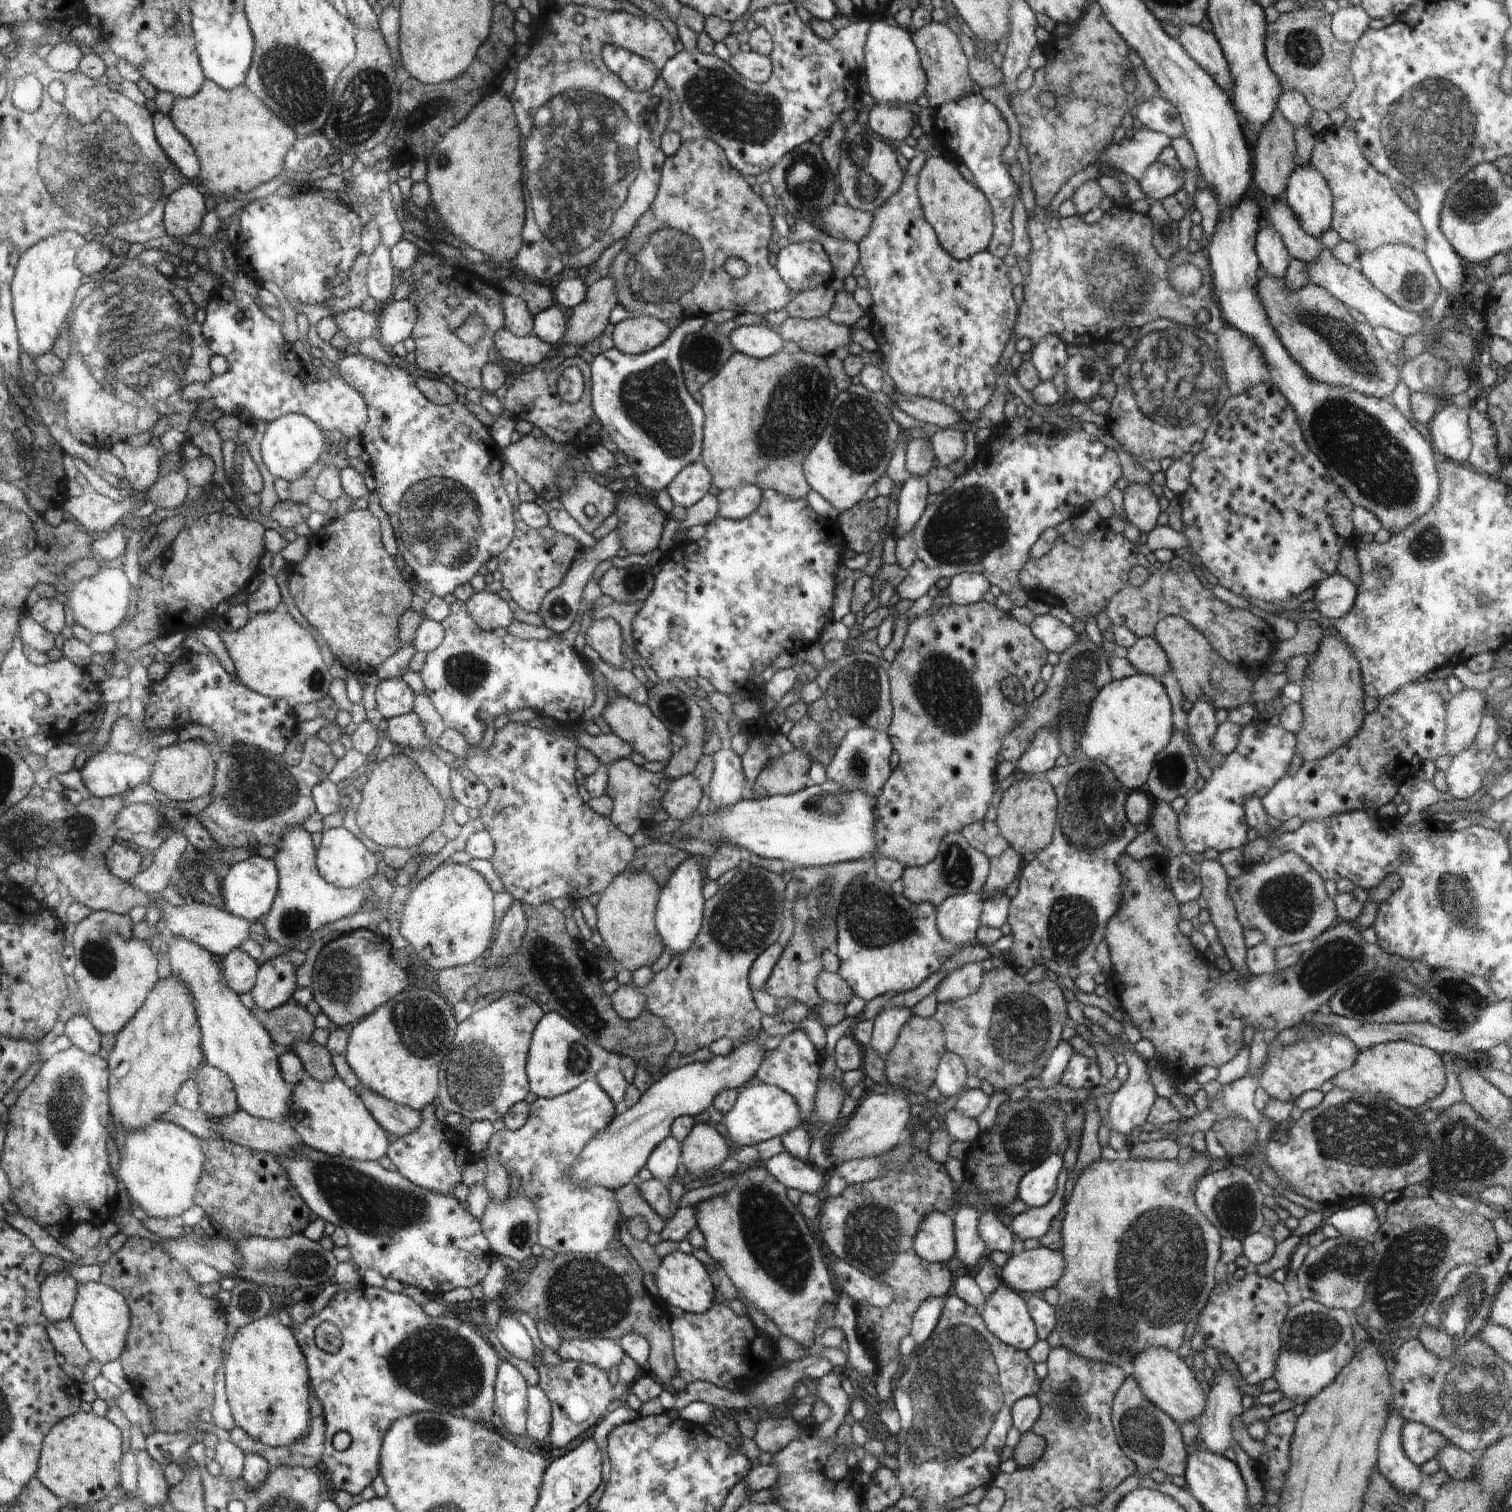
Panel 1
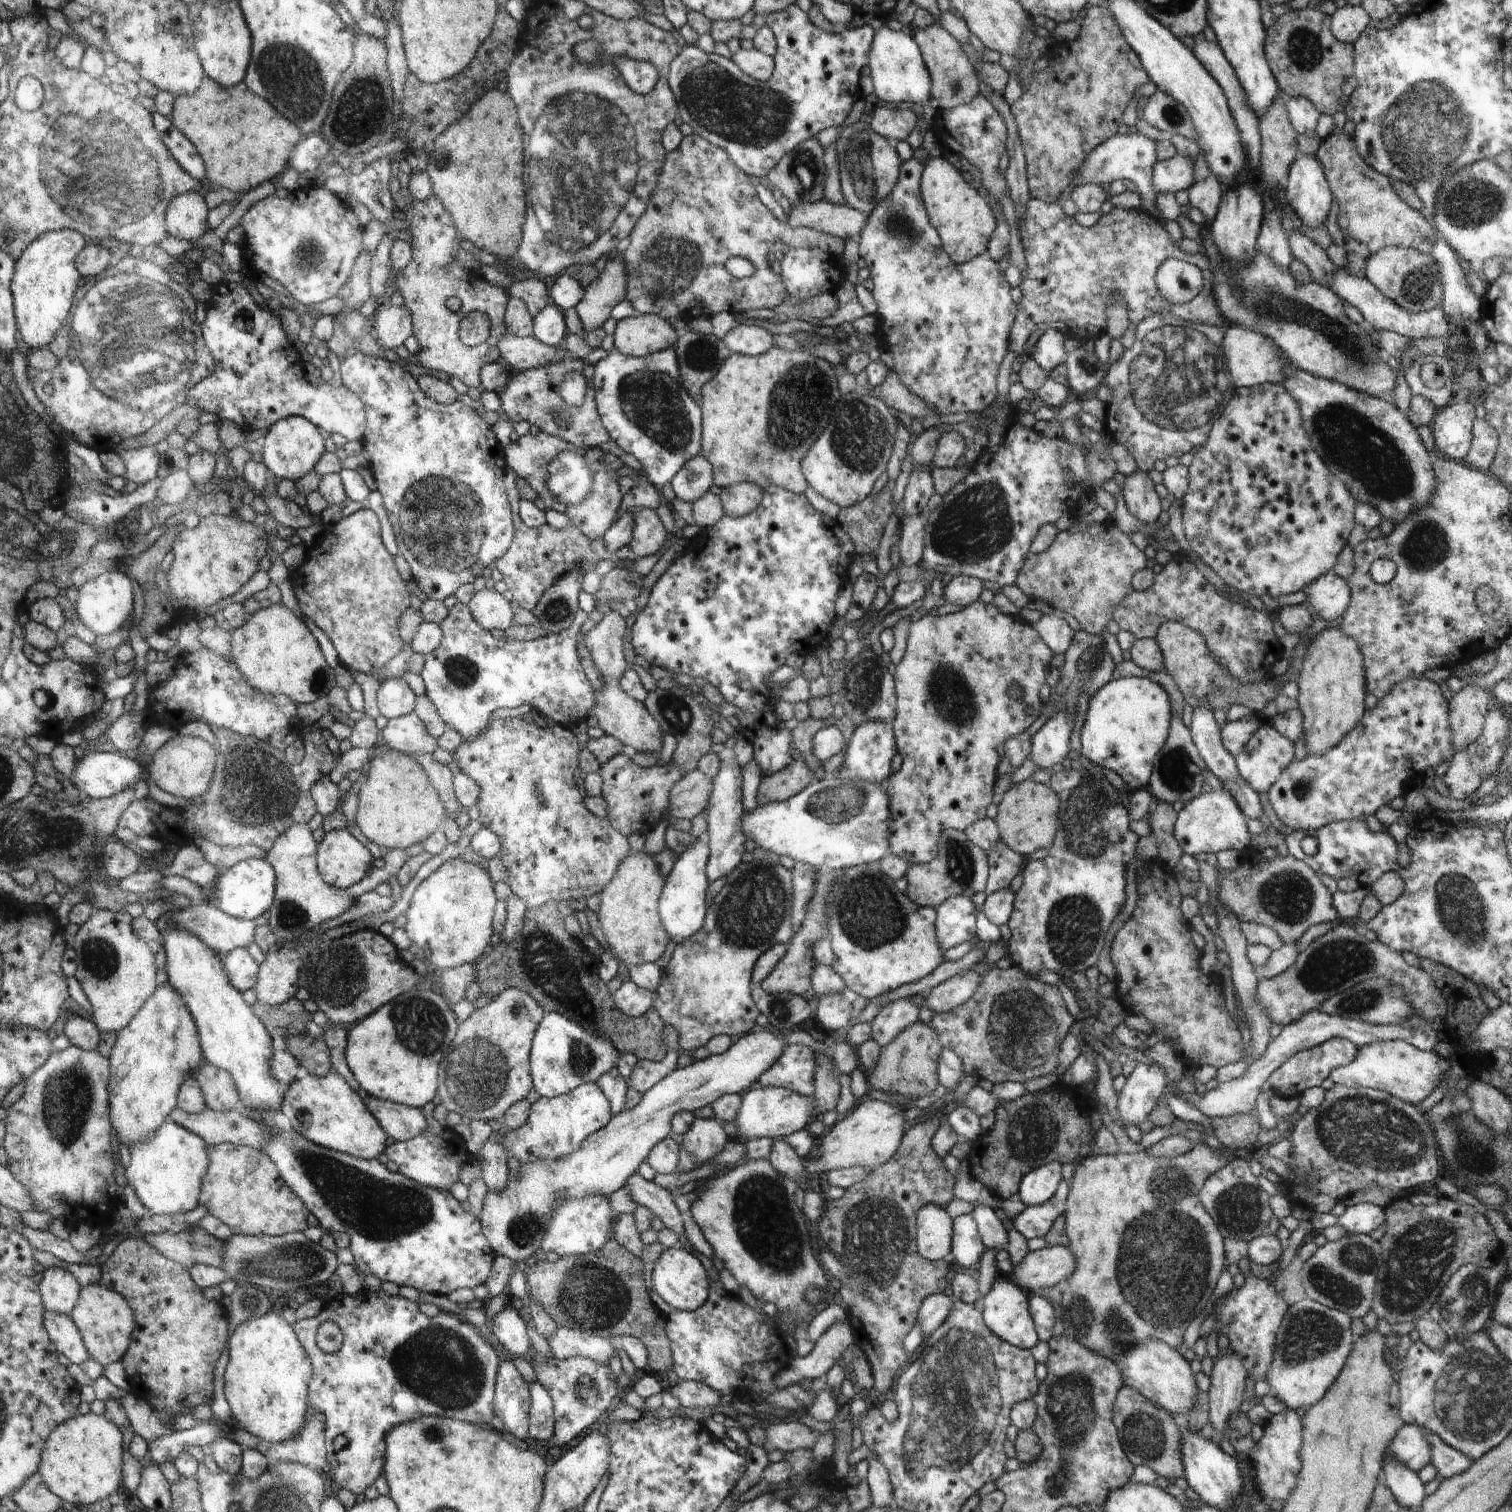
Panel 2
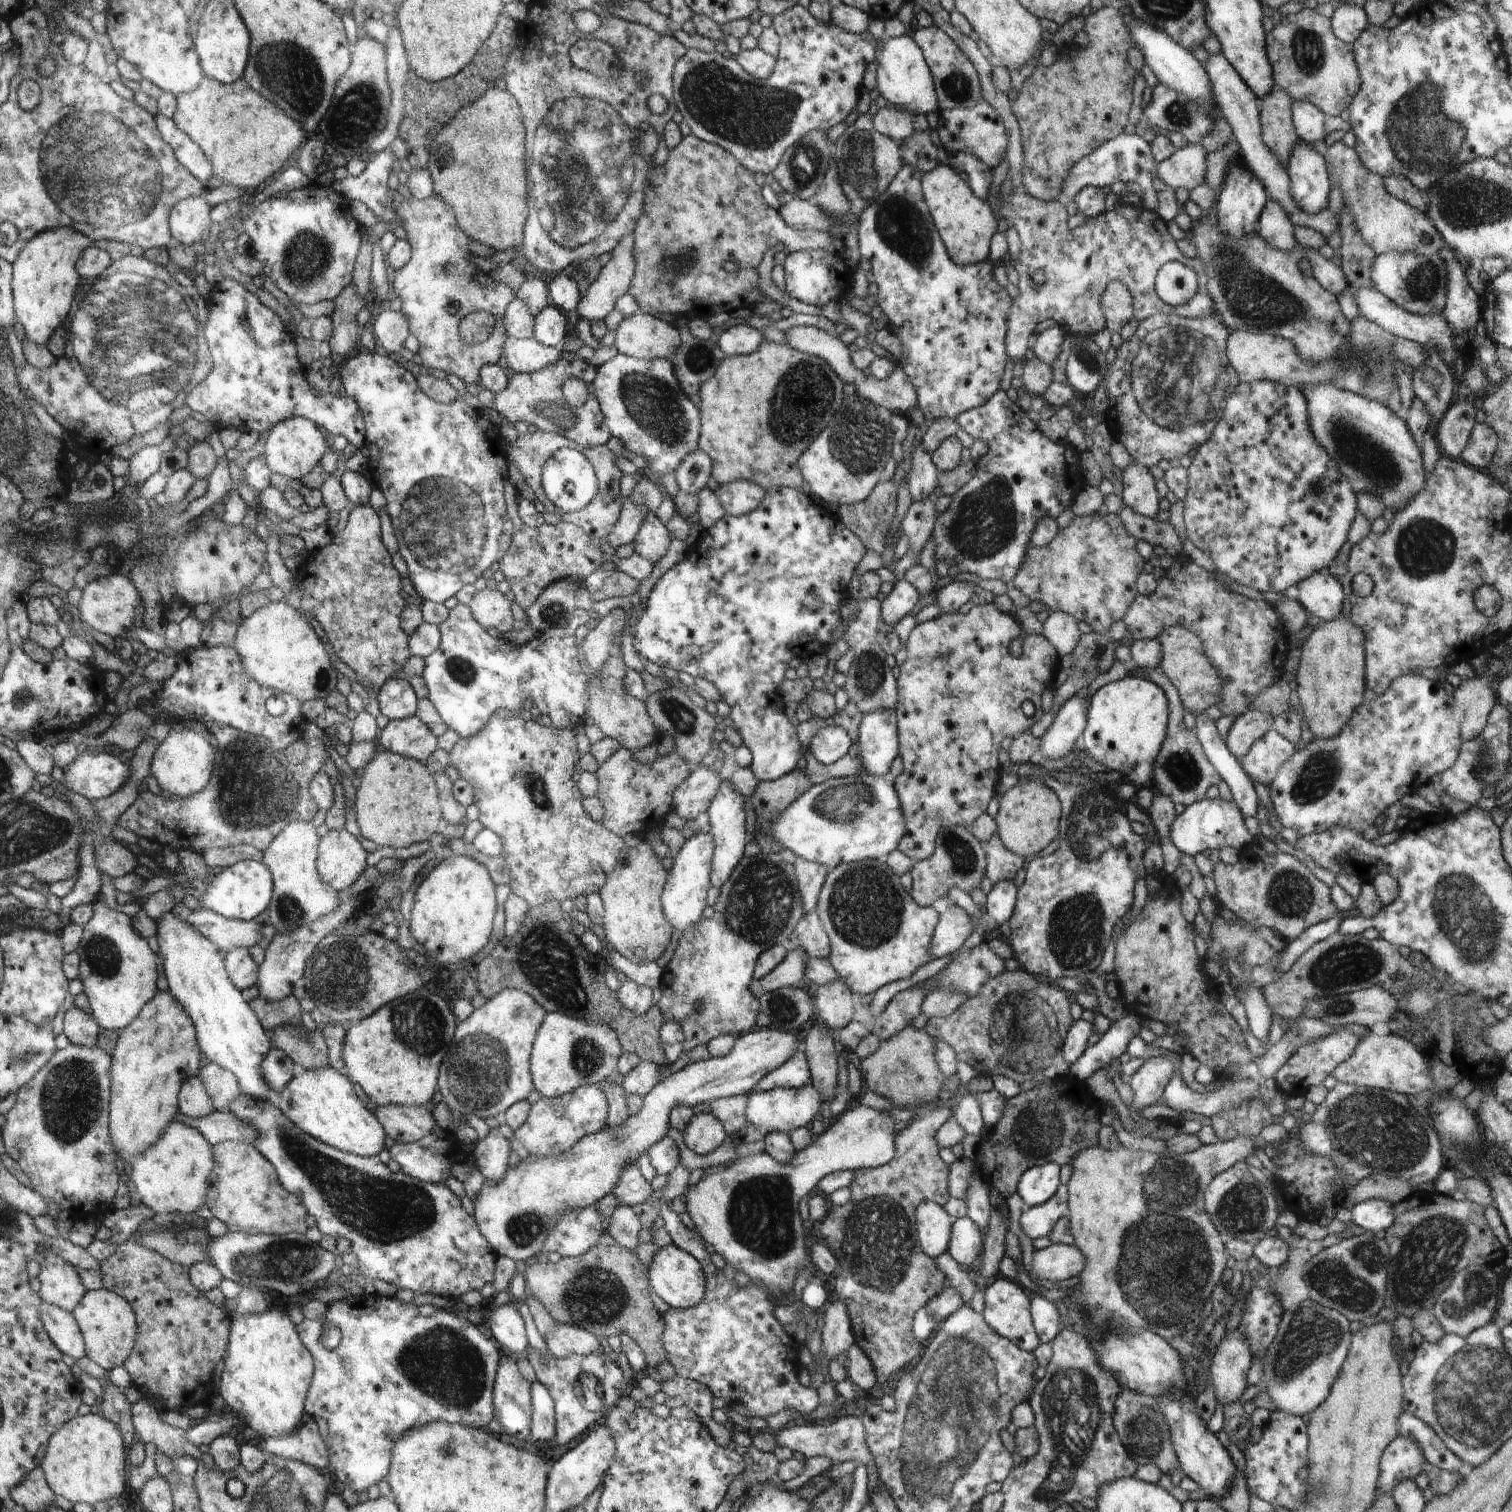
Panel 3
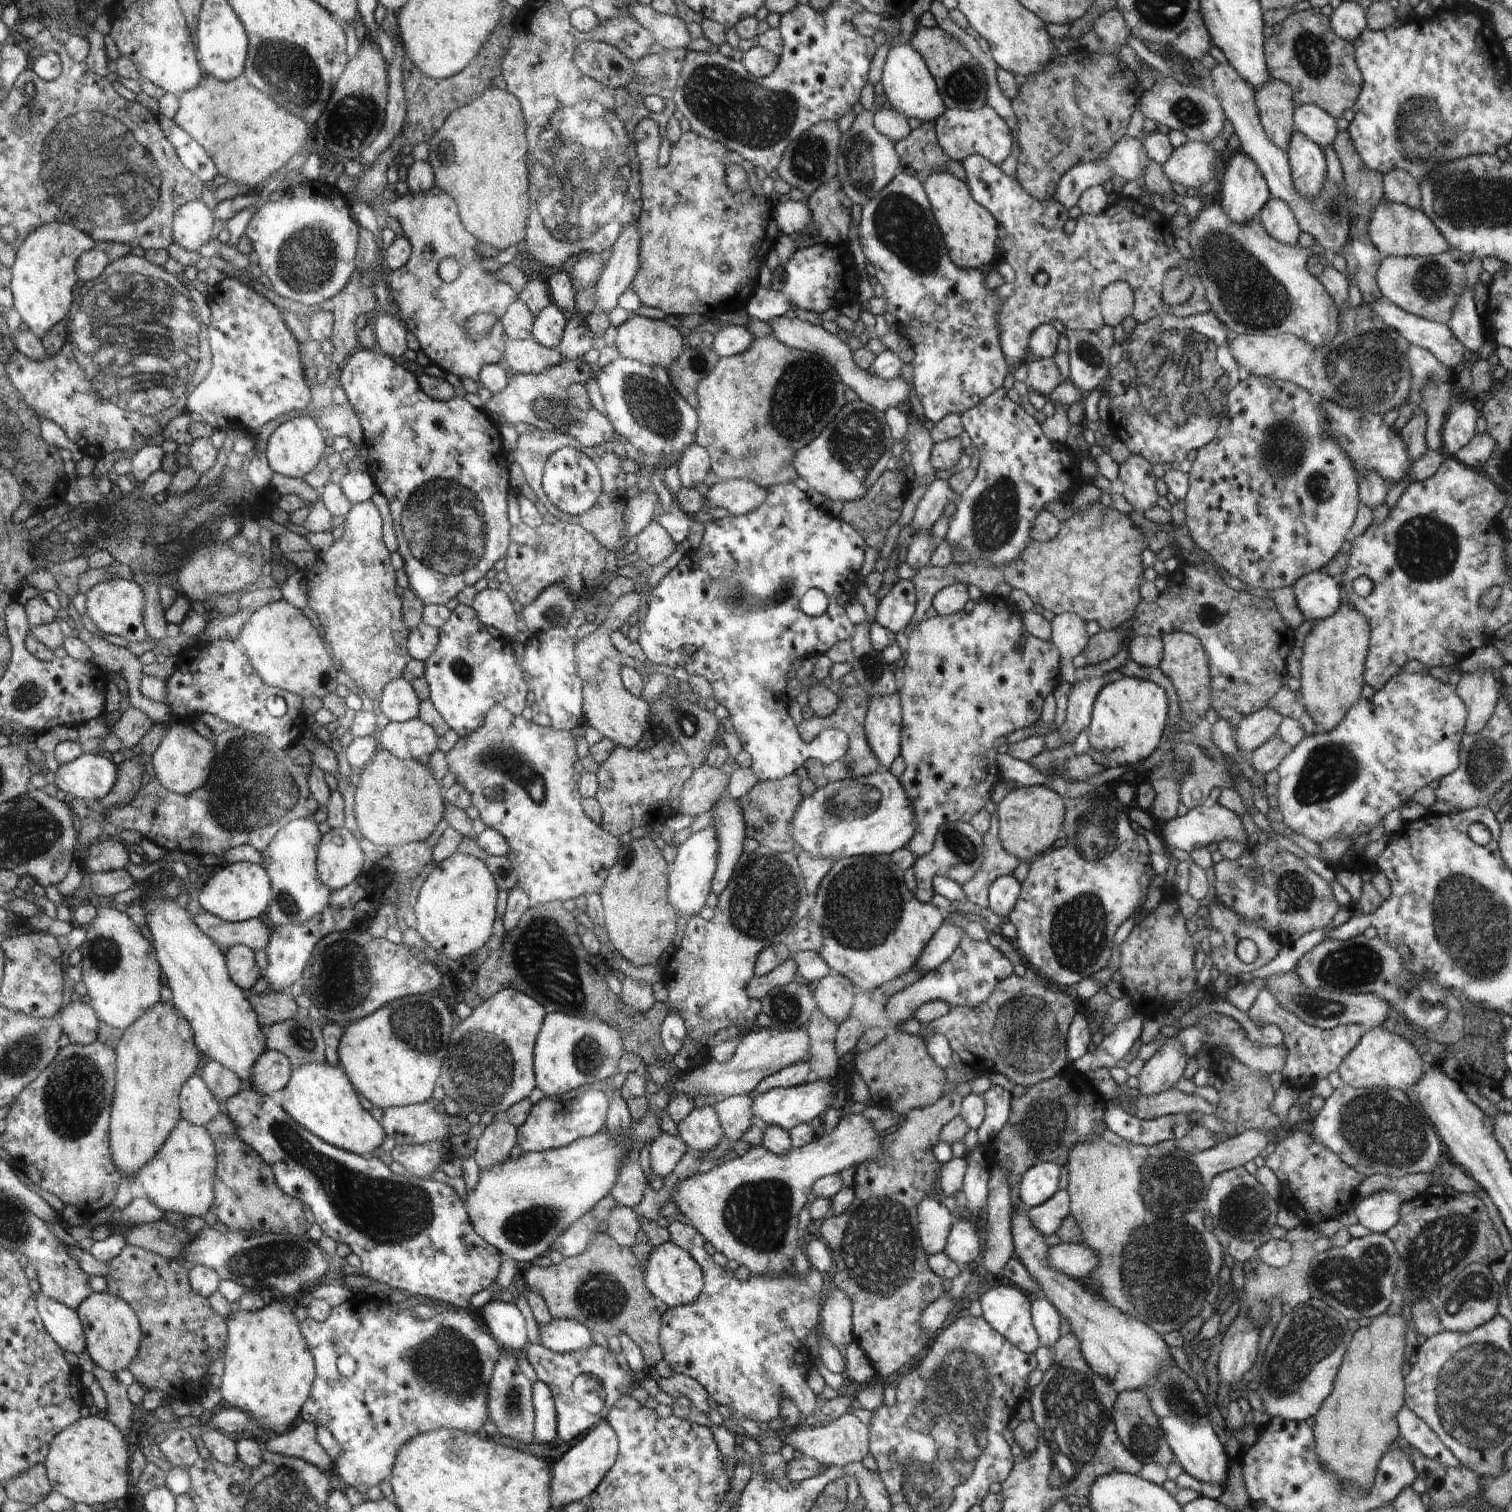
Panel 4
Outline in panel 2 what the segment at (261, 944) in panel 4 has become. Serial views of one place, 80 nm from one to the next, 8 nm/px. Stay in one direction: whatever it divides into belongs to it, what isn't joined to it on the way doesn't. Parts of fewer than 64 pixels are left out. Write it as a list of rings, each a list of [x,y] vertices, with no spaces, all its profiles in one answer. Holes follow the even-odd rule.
[[[213,902],[200,905],[192,904],[183,910],[176,911],[175,914],[171,914],[171,917],[176,928],[181,928],[190,932],[190,934],[196,935],[196,938],[200,938],[210,950],[221,956],[226,956],[228,952],[239,947],[246,949],[246,946],[255,942],[254,935],[257,926],[254,920],[229,916],[222,912],[220,908],[217,908]]]

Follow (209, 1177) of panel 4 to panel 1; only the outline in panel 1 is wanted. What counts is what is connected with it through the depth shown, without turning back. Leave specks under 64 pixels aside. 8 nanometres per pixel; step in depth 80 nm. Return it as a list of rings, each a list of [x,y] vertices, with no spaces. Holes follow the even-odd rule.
[[[162,1119],[148,1128],[126,1133],[126,1144],[118,1174],[127,1193],[148,1216],[172,1218],[194,1206],[196,1186],[205,1164],[203,1140],[184,1127]]]

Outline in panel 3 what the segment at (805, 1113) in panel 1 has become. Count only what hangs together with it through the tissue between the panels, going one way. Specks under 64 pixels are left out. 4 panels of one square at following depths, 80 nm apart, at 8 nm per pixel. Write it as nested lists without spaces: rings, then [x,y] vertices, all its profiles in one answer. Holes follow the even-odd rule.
[[[798,1052],[779,1069],[772,1070],[764,1077],[755,1087],[755,1091],[767,1092],[780,1087],[798,1090],[806,1089],[810,1085],[812,1085],[811,1070],[806,1066],[804,1054]]]

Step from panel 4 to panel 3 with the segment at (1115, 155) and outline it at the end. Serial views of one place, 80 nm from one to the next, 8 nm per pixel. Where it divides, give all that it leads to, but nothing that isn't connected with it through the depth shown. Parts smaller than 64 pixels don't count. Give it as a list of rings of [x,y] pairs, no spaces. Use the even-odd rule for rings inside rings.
[[[1119,134],[1116,138],[1112,138],[1103,142],[1098,149],[1084,157],[1082,161],[1071,169],[1071,174],[1067,178],[1063,192],[1068,198],[1074,199],[1079,190],[1086,186],[1100,187],[1107,190],[1114,182],[1122,181],[1126,186],[1128,182],[1138,184],[1143,195],[1141,197],[1141,204],[1144,208],[1156,211],[1157,196],[1154,188],[1154,172],[1157,162],[1152,156],[1151,147],[1139,135]]]

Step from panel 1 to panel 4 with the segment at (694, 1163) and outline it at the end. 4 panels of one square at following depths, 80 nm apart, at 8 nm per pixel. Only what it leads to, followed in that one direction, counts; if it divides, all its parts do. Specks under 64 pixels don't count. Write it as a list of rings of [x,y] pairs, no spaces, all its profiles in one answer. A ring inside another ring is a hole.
[[[712,1105],[695,1107],[688,1118],[677,1124],[678,1136],[694,1152],[710,1151],[722,1136],[723,1128],[720,1128],[718,1117]]]

